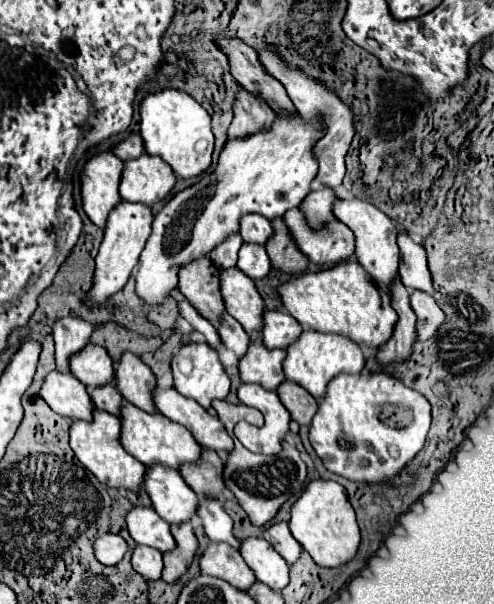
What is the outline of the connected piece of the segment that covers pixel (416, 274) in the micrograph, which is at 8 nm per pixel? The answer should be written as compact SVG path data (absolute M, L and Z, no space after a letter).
M398 233L398 245L400 245L400 261L404 265L404 287L406 289L420 289L426 293L432 293L432 279L426 263L426 251L408 239L406 233Z

